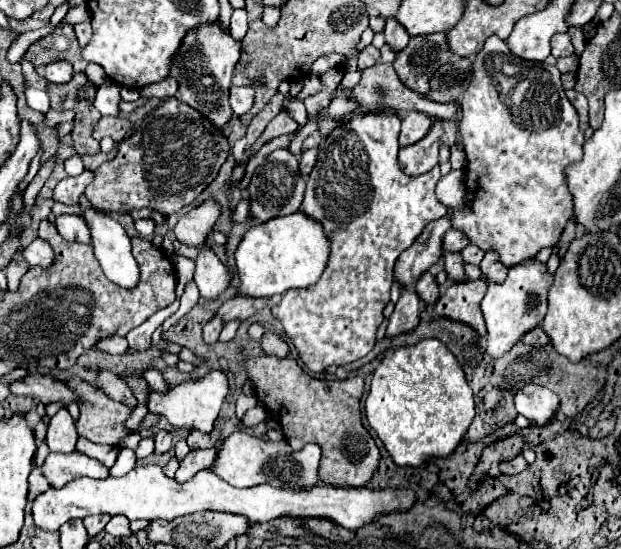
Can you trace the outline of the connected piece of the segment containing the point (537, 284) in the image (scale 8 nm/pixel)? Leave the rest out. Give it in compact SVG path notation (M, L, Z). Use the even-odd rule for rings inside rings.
M526 260L508 270L508 276L502 284L490 284L486 296L482 298L480 310L486 320L486 354L494 360L510 352L510 348L532 328L540 326L546 314L546 296L552 286L554 276L546 272L546 264L538 260Z

